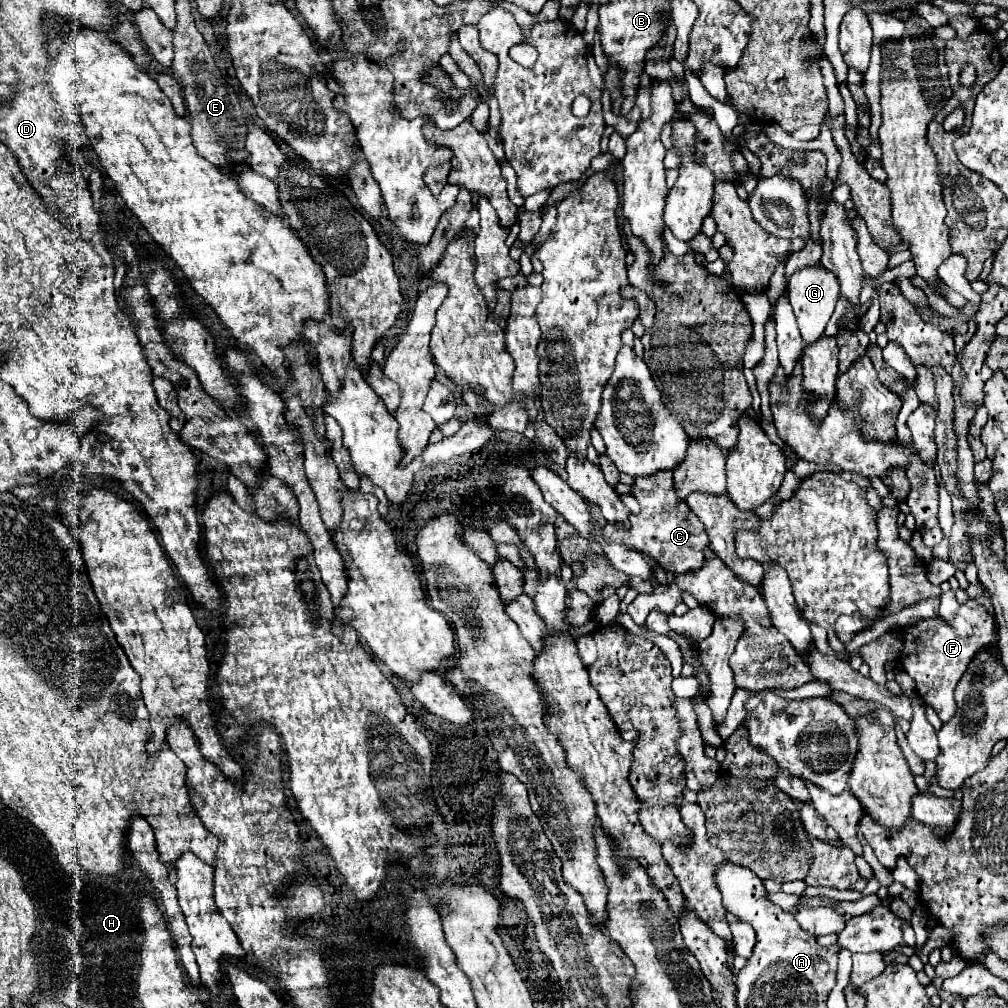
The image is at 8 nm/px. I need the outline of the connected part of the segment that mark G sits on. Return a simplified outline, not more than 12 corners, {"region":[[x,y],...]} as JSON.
{"region":[[805,267],[787,297],[809,345],[825,335],[839,299],[827,269]]}

